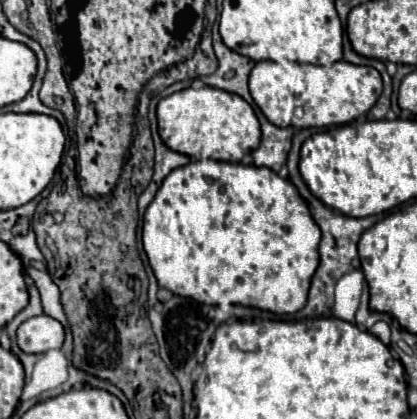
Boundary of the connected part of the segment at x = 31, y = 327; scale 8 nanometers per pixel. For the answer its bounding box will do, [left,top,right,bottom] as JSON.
[17,314,65,354]

